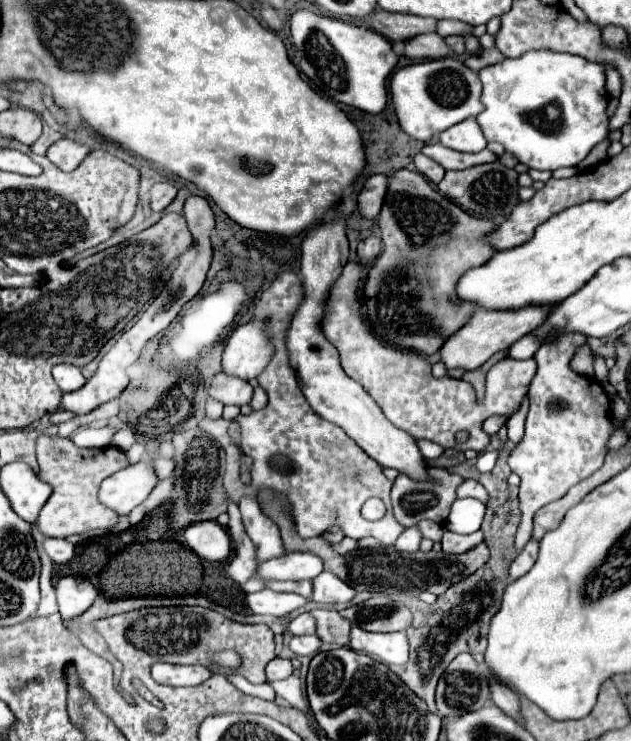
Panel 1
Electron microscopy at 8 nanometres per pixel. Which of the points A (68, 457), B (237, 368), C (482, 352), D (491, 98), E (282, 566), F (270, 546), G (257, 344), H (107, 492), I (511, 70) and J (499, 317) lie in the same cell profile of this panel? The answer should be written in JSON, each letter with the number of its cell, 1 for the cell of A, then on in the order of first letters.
{"A":1,"B":2,"C":3,"D":4,"E":5,"F":6,"G":2,"H":7,"I":4,"J":3}

